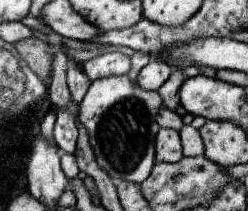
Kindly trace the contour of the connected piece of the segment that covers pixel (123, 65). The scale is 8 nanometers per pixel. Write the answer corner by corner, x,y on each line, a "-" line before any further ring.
108,52
83,63
83,72
92,82
110,75
127,75
131,70
130,56
122,52

